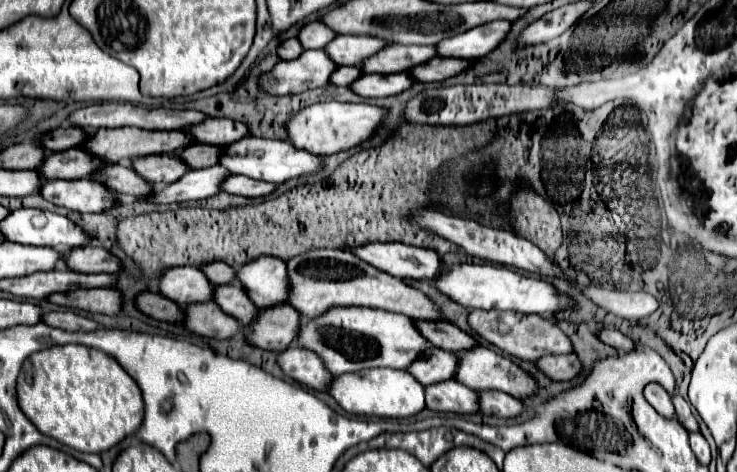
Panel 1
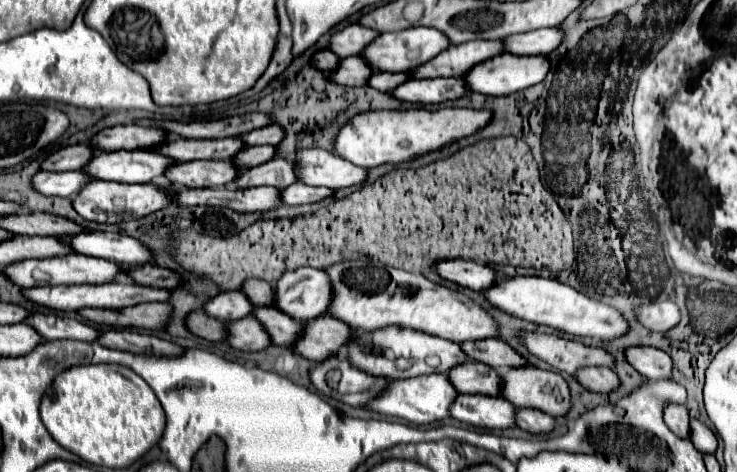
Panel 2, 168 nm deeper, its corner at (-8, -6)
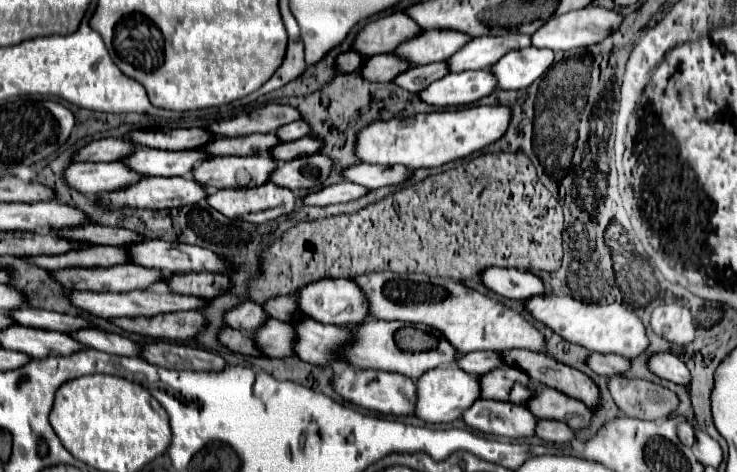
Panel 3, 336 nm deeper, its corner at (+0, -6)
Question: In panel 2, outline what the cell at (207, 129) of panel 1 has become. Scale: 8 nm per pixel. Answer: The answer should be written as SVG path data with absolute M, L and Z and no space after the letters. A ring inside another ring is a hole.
M277 124L259 128L259 130L253 130L253 132L241 136L241 140L247 146L257 146L257 144L273 144L273 146L277 146L283 138L285 138L285 130L277 128Z

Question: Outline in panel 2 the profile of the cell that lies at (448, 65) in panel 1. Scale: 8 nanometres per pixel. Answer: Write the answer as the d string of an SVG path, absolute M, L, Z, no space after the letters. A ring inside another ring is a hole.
M501 54L493 60L477 64L465 74L467 86L473 92L489 96L509 96L545 80L549 72L547 56L515 56Z

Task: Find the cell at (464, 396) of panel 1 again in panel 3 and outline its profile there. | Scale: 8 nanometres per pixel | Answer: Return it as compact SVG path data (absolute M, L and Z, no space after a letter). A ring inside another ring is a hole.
M475 400L465 412L463 420L467 426L495 436L523 438L533 436L537 418L521 404L499 402L499 400Z

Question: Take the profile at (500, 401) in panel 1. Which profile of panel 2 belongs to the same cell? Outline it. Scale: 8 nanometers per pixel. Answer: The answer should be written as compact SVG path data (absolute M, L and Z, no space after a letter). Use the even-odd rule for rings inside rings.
M533 408L517 410L517 426L531 434L549 434L555 428L555 418Z

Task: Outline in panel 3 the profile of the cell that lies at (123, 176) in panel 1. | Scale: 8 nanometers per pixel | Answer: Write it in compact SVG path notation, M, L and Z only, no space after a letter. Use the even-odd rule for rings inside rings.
M269 182L255 188L225 188L207 194L207 204L221 214L255 224L293 212L295 202L297 198L291 190Z

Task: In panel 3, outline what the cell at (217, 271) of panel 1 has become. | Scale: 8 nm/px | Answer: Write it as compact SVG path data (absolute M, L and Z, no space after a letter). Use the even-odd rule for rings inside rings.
M275 296L265 300L263 310L267 312L267 316L283 320L283 322L291 322L295 320L295 312L297 312L297 304L291 296Z

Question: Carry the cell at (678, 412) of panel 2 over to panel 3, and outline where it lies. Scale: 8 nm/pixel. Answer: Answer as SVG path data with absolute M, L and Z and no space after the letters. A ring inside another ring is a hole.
M681 422L681 424L677 426L677 436L679 436L681 444L691 446L691 444L693 444L693 428L691 428L691 424L689 424L689 422Z

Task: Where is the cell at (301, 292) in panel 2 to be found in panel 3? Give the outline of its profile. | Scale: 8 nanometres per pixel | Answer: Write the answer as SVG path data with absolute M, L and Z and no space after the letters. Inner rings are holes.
M321 278L313 280L311 284L305 284L297 290L297 310L313 318L321 324L335 324L335 326L355 326L361 324L367 318L365 312L365 298L361 296L361 290L357 290L357 284L345 278Z

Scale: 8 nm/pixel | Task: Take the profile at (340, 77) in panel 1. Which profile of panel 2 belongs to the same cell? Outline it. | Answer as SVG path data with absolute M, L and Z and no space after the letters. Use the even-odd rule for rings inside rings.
M375 72L369 80L369 84L381 92L393 92L397 86L401 86L403 82L411 80L413 74L411 72Z

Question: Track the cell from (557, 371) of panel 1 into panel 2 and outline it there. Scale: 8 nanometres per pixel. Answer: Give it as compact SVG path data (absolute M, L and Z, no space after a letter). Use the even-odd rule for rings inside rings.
M581 368L577 380L593 392L613 392L621 386L619 376L609 368Z

